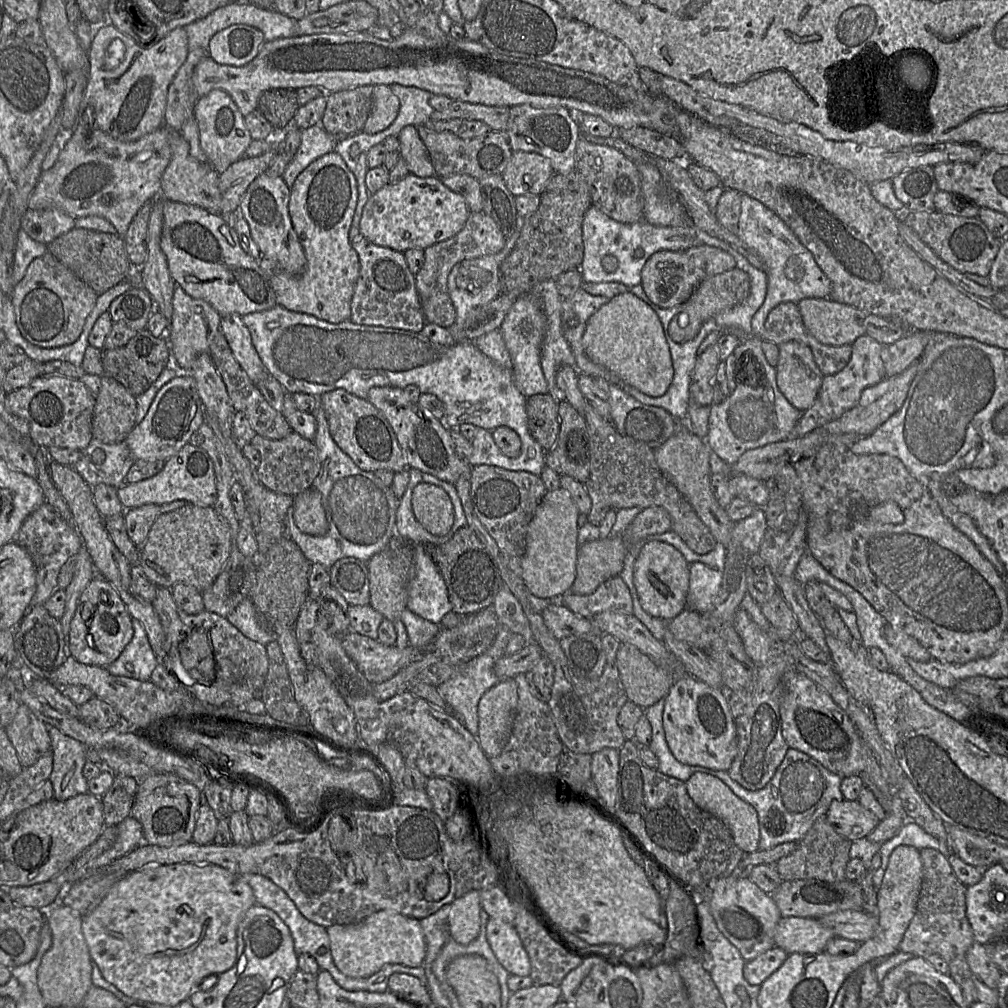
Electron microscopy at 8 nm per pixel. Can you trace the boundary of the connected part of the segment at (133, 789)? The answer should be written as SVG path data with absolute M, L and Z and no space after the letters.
M115 775L112 786L102 796L105 825L117 825L131 815L139 782L128 775Z

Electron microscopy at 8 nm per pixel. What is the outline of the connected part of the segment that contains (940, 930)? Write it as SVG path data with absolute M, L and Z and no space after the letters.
M932 848L921 849L923 880L915 914L899 944L899 951L916 957L938 955L948 966L948 974L958 984L965 1003L971 1006L977 1001L972 973L966 960L968 949L975 943L971 925L966 915L967 886L956 877L948 862L948 856Z

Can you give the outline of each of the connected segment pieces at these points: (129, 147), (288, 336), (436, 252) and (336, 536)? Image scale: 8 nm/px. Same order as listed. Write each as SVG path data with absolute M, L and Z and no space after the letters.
M85 111L78 114L72 132L62 141L57 161L49 170L42 171L39 181L29 197L28 209L58 209L75 219L85 216L100 216L114 226L117 235L123 237L141 207L160 195L162 175L172 156L167 128L162 125L139 140L124 142L114 139L98 128L89 131L87 123Z
M278 304L269 310L246 314L242 316L242 320L249 329L253 346L267 372L290 394L303 392L319 397L335 389L344 389L366 399L373 387L404 389L414 384L421 393L434 394L444 404L445 414L441 418L443 426L454 428L461 424L473 424L490 431L499 426L507 426L519 435L524 449L543 449L529 431L527 397L517 388L512 369L507 369L484 355L471 341L458 341L452 346L445 346L431 341L421 332L361 325L349 320L331 323L310 314L287 310Z
M484 212L470 213L464 227L453 237L424 249L424 263L415 274L417 292L426 322L449 328L455 323L456 310L447 290L447 278L459 262L500 252L507 241L494 220Z
M318 406L312 413L316 419L316 433L313 443L318 449L320 470L312 487L321 494L328 530L322 536L303 533L296 526L293 504L287 510L287 536L300 548L304 556L312 563L308 584L308 598L318 600L325 587L330 585L328 570L339 559L356 558L364 563L383 550L395 538L396 511L400 498L391 487L387 487L373 472L361 470L353 460L341 450L333 440L323 409Z

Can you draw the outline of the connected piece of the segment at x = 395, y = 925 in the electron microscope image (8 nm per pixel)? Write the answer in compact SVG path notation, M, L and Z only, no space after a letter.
M381 910L357 923L327 927L329 950L336 967L344 975L366 978L387 964L422 966L426 957L426 942L420 920L398 912Z

